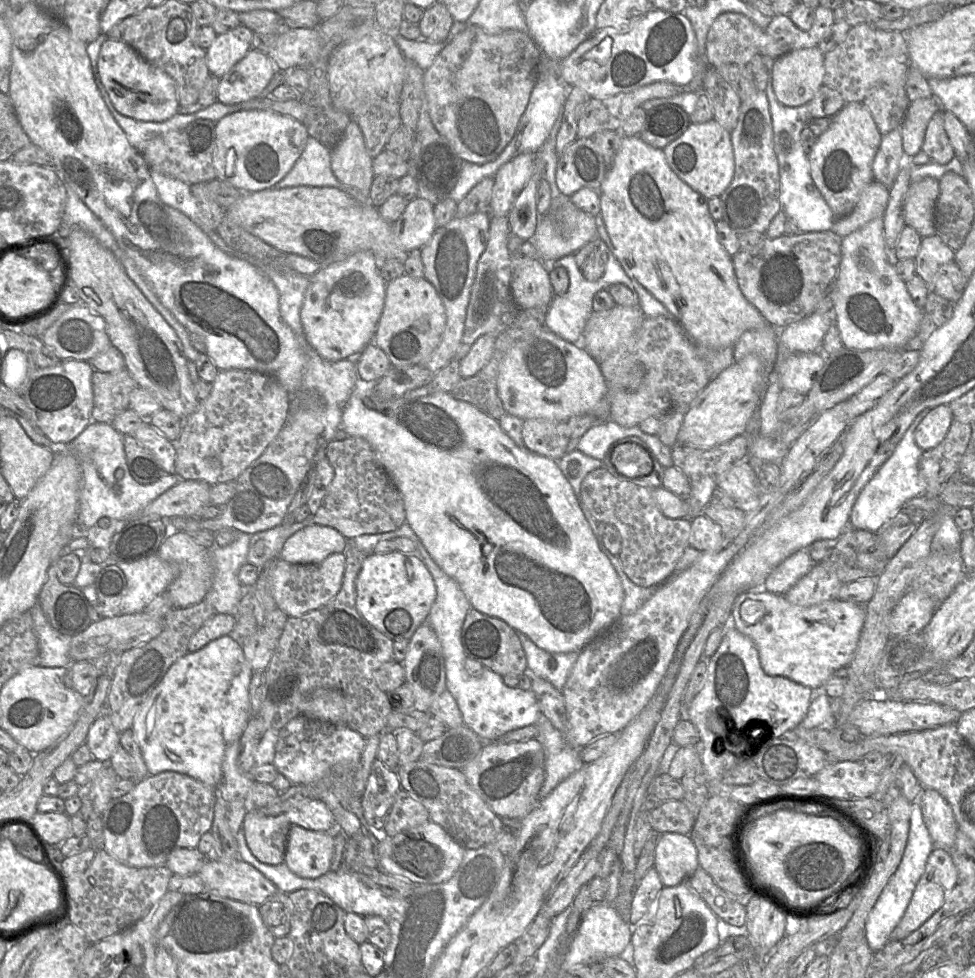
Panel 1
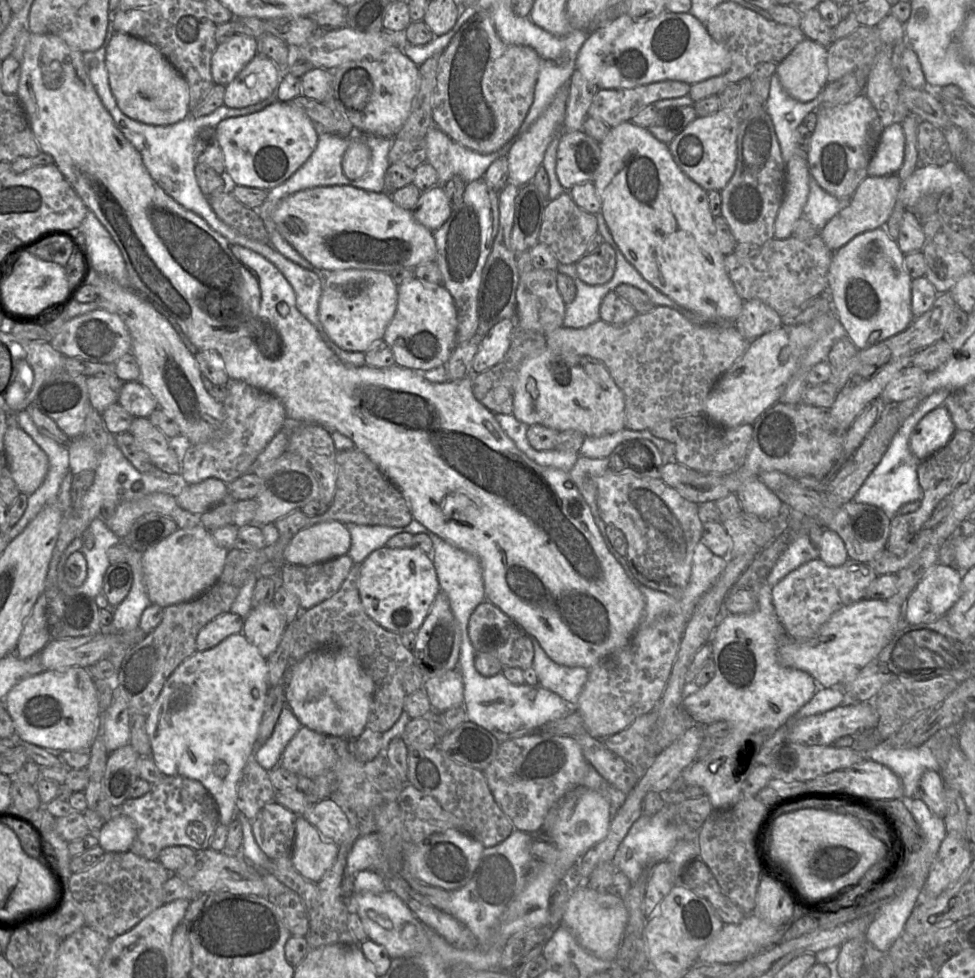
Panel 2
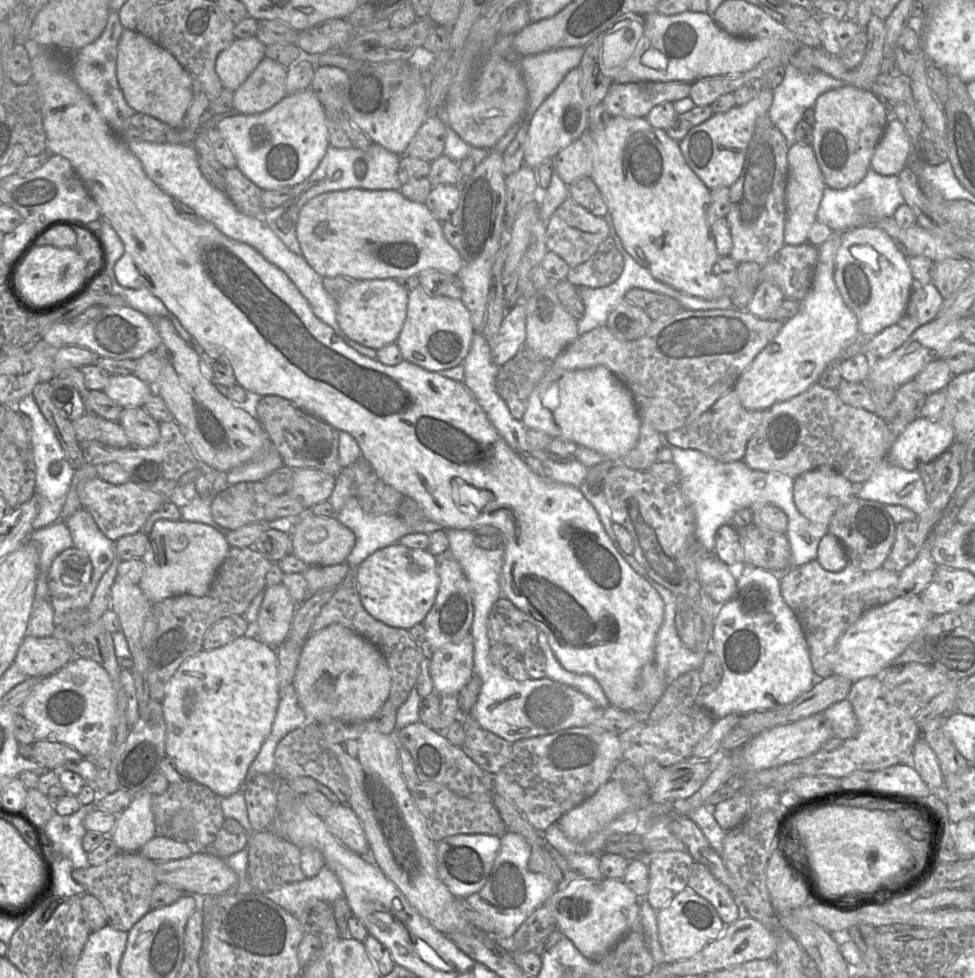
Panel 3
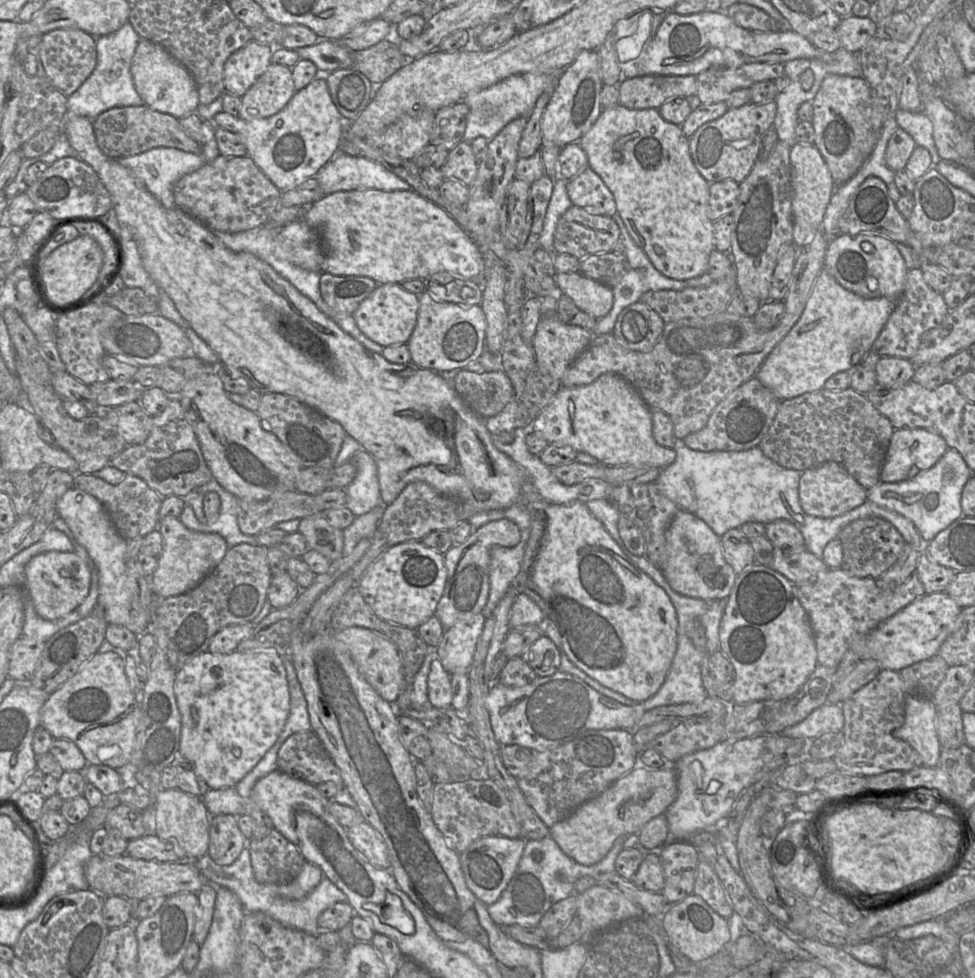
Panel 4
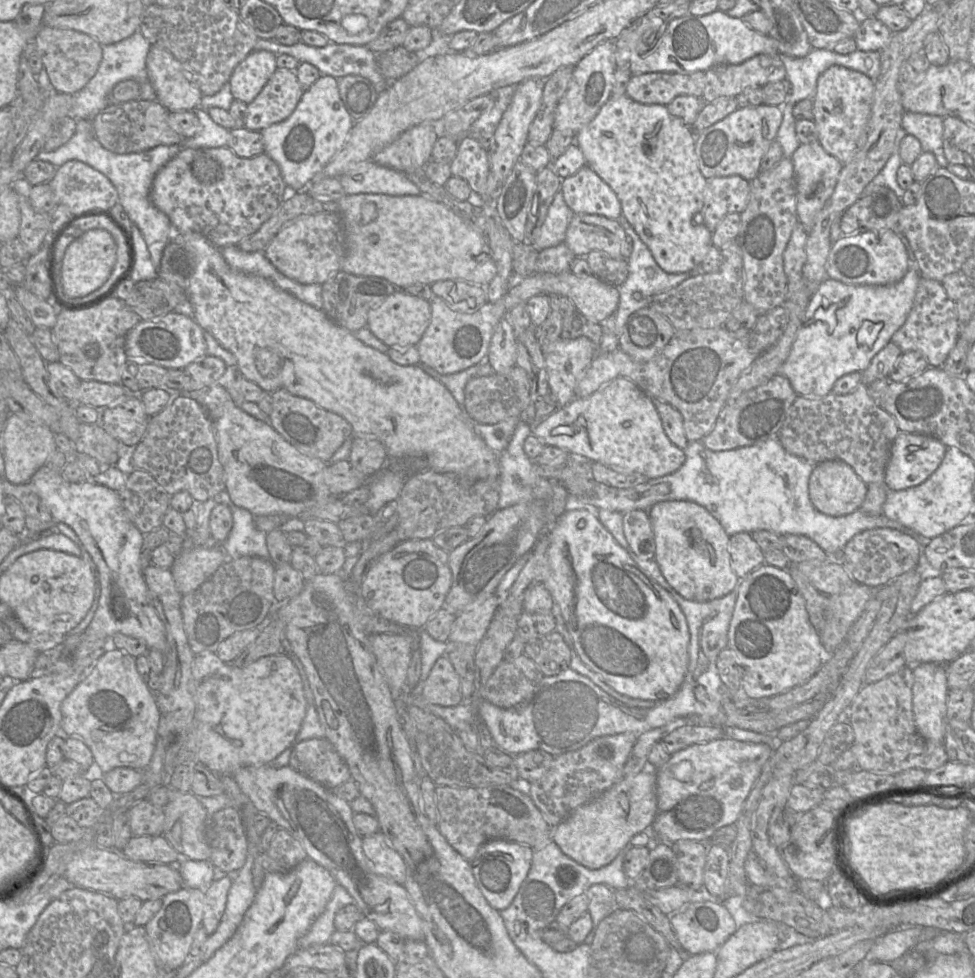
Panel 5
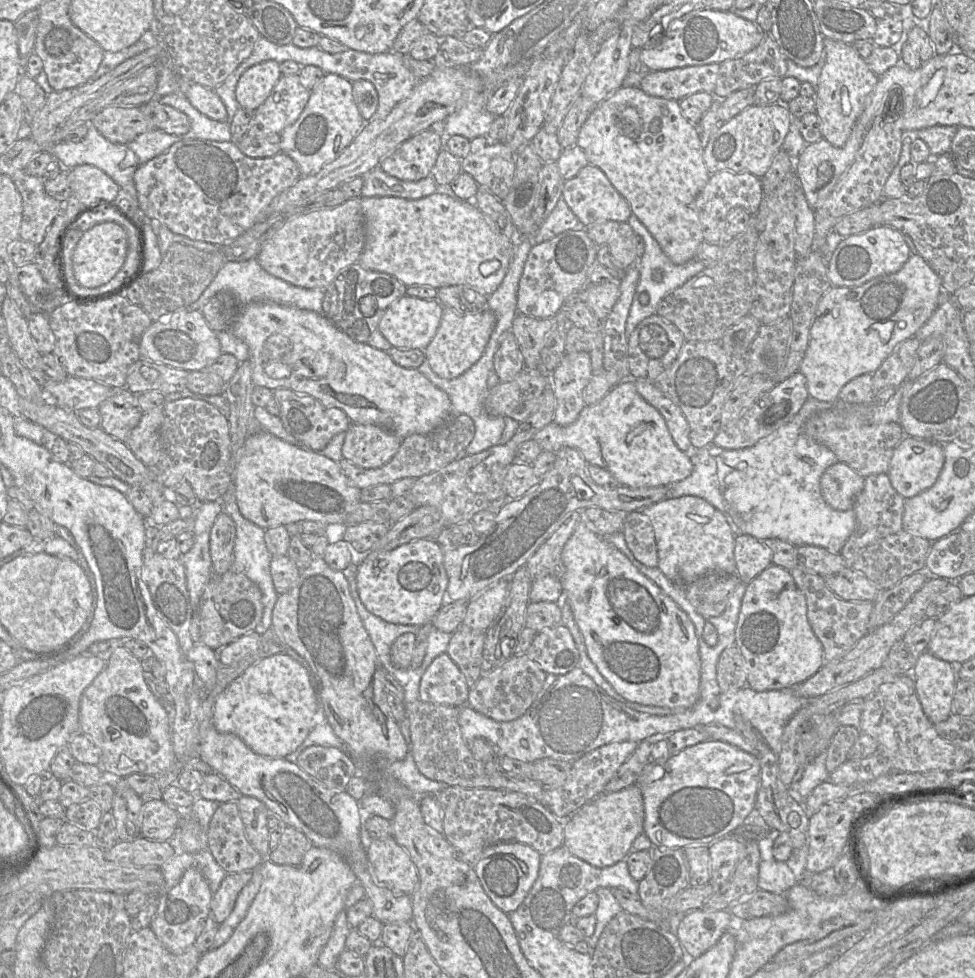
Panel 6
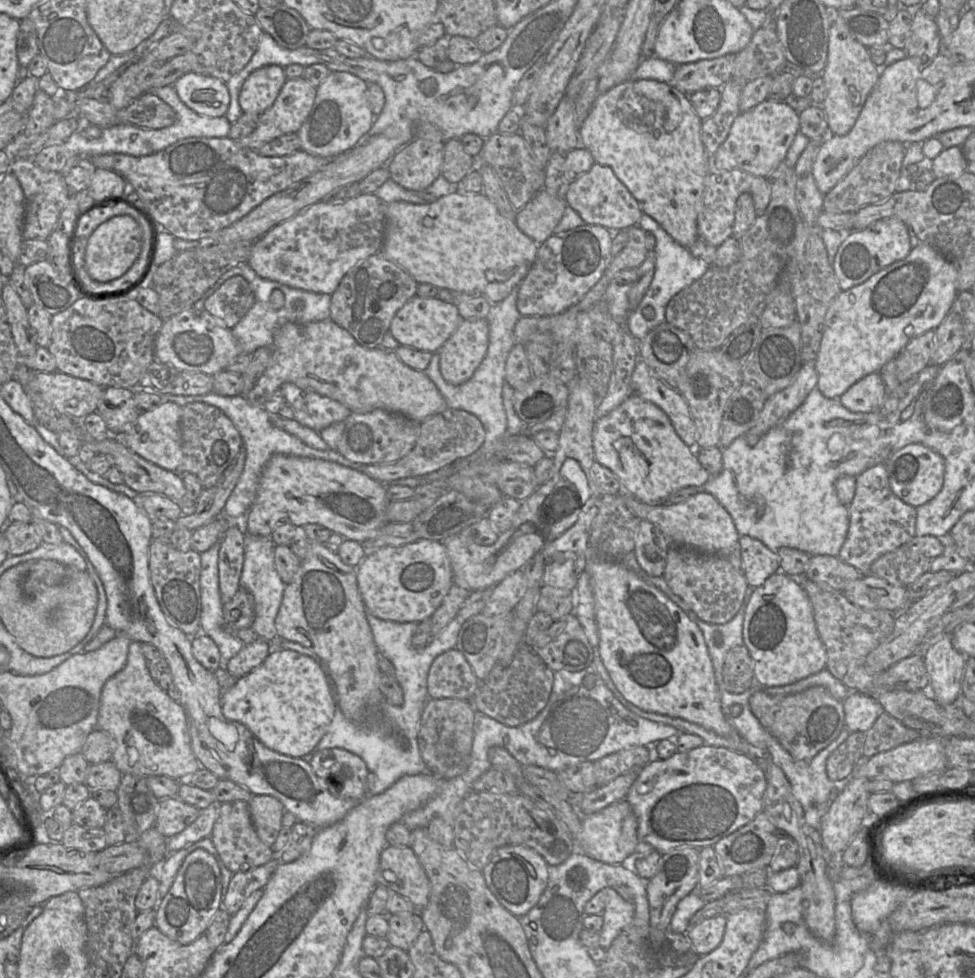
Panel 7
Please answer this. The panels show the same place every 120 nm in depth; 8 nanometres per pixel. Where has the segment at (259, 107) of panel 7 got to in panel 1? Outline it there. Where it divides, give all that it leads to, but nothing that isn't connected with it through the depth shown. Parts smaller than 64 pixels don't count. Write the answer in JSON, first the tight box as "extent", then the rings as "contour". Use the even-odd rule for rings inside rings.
{"extent":[206,24,253,77],"contour":[[[241,24],[217,34],[206,49],[206,64],[210,74],[222,77],[252,48],[253,31]]]}

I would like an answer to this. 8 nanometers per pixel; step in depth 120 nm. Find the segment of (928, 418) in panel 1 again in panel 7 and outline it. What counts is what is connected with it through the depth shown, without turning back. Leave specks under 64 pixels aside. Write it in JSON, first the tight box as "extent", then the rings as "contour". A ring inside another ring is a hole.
{"extent":[885,444,944,508],"contour":[[[909,444],[893,452],[885,462],[891,491],[904,503],[917,508],[934,498],[944,481],[944,460],[934,450],[919,444]]]}

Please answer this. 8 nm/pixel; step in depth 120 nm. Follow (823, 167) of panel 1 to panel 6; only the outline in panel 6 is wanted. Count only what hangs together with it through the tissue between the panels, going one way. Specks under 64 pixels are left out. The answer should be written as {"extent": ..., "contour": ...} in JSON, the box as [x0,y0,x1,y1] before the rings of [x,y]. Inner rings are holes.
{"extent":[814,38,879,145],"contour":[[[825,38],[825,64],[814,99],[815,112],[821,121],[822,137],[831,145],[845,145],[878,80],[879,76],[869,68],[852,45]]]}

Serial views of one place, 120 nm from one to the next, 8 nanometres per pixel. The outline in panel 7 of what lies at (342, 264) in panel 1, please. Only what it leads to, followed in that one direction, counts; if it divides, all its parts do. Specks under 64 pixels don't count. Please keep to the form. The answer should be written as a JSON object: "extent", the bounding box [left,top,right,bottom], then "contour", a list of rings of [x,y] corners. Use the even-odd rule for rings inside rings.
{"extent":[389,296,464,353],"contour":[[[414,296],[400,308],[391,321],[389,332],[401,346],[420,351],[436,353],[464,320],[453,303],[437,297],[422,298]]]}

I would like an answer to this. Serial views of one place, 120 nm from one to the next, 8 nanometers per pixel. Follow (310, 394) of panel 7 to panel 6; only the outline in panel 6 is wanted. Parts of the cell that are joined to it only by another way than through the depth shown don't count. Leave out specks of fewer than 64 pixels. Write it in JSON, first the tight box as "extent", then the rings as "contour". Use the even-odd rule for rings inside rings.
{"extent":[273,387,351,452],"contour":[[[285,387],[277,388],[273,393],[279,402],[279,418],[284,428],[303,447],[321,452],[335,435],[346,432],[351,425],[350,419],[343,410],[336,407],[327,407],[310,395],[298,394]]]}

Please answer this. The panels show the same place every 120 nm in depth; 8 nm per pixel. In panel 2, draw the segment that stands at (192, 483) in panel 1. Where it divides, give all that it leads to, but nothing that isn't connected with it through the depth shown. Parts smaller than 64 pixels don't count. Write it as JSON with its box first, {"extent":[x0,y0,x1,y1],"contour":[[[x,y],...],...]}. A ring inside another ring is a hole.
{"extent":[176,478,227,515],"contour":[[[209,478],[197,484],[188,484],[176,496],[176,501],[181,508],[202,515],[227,496],[227,484],[220,479]]]}

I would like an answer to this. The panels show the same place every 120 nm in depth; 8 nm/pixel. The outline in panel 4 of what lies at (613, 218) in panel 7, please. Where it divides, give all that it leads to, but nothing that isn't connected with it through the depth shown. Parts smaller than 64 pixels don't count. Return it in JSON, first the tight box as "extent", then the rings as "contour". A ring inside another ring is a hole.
{"extent":[566,168,617,217],"contour":[[[587,168],[566,184],[572,205],[590,214],[613,217],[617,213],[614,197],[602,179]]]}

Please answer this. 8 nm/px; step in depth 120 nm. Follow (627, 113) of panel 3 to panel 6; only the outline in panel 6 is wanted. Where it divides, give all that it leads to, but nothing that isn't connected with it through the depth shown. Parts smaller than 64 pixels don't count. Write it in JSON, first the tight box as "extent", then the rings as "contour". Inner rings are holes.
{"extent":[639,63,719,101],"contour":[[[713,63],[649,72],[639,88],[650,96],[680,101],[698,92],[712,93],[719,68],[719,63]]]}

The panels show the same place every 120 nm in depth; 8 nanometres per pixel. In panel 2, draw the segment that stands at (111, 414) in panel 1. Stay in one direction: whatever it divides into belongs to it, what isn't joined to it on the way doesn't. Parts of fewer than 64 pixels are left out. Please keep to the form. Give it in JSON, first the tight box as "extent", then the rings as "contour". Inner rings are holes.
{"extent":[86,375,123,414],"contour":[[[91,375],[86,379],[89,401],[102,414],[110,405],[118,403],[123,381],[116,375]]]}

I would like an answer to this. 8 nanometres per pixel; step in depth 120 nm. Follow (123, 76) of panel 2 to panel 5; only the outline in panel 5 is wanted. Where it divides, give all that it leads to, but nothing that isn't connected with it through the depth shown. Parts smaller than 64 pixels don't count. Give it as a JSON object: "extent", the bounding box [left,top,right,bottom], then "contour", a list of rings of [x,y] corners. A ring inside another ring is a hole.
{"extent":[146,45,203,112],"contour":[[[151,45],[146,69],[157,100],[169,112],[193,110],[199,106],[203,96],[200,89],[168,50]]]}

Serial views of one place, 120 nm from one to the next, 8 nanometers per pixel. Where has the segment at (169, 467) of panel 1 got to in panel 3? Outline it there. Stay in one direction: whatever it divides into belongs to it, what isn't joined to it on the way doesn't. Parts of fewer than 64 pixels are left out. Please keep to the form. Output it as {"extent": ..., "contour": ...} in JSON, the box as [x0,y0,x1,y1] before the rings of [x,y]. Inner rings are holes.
{"extent":[119,407,160,448],"contour":[[[143,407],[123,408],[119,424],[133,446],[148,448],[160,439],[159,424]]]}

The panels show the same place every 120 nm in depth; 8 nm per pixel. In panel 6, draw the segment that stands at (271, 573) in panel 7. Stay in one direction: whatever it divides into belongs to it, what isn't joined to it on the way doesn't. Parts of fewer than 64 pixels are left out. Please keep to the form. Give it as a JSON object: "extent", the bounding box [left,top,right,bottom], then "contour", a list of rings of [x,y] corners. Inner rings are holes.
{"extent":[220,485,279,635],"contour":[[[232,485],[229,491],[223,495],[220,500],[221,505],[231,519],[236,525],[236,537],[234,545],[234,562],[232,570],[237,573],[242,573],[247,576],[252,582],[254,582],[261,591],[262,594],[262,604],[263,604],[263,614],[262,619],[257,625],[255,631],[262,635],[266,630],[272,627],[272,613],[276,601],[279,597],[276,592],[271,576],[270,564],[272,561],[272,554],[267,549],[265,543],[265,529],[259,527],[253,522],[246,519],[240,512],[239,507],[236,502],[234,495],[234,490],[232,491]]]}

